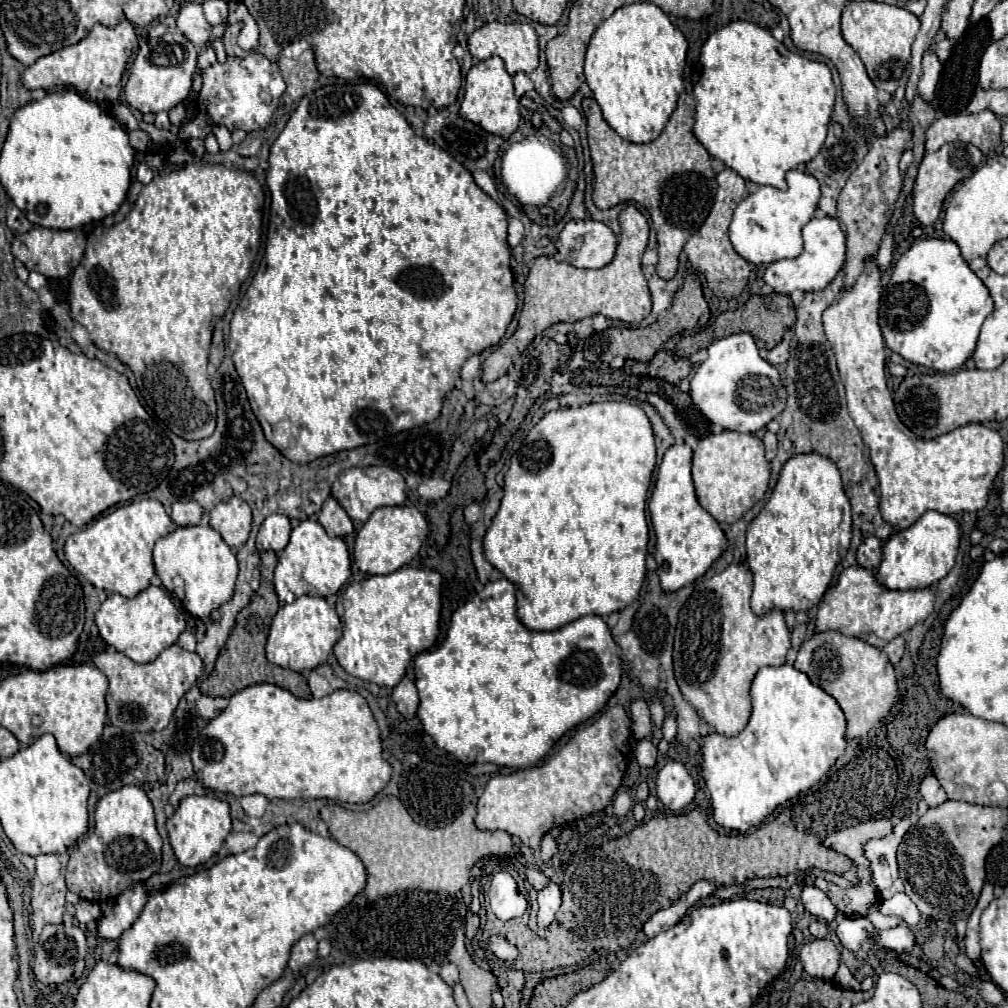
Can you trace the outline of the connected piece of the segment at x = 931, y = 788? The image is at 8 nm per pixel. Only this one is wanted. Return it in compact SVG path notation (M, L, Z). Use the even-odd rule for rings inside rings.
M927 775L919 787L919 795L927 801L929 807L935 807L935 805L941 805L947 801L947 793L943 791L941 783L935 779L935 775Z

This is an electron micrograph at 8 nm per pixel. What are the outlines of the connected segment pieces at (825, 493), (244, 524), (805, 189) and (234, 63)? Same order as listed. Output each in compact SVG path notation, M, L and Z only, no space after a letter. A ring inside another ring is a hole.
M809 453L791 457L781 477L763 507L763 511L747 527L747 563L753 575L753 595L751 607L761 617L773 609L807 613L819 605L827 587L831 585L837 563L847 555L851 541L851 505L841 485L841 475L835 463L827 457Z
M231 497L227 501L221 501L211 511L209 525L217 533L221 533L229 547L239 549L247 541L251 531L251 509L243 499Z
M793 169L787 175L787 185L787 191L779 191L769 185L759 187L755 193L743 199L733 213L733 221L729 227L731 243L735 251L749 263L769 265L779 259L793 259L803 251L801 229L813 219L813 213L817 209L821 197L819 181L813 175Z
M251 53L247 59L227 59L223 65L215 63L203 71L203 89L199 93L199 107L213 117L213 123L225 123L231 131L257 131L267 127L271 115L285 91L285 81L277 65L267 61L261 53Z

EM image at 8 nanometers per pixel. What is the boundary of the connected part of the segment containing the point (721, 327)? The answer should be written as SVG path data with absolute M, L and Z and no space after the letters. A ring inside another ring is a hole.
M771 293L771 295L753 295L743 307L739 307L737 311L725 311L721 313L715 323L705 331L705 333L699 333L699 335L693 335L693 337L687 337L687 341L681 341L679 343L679 355L687 357L691 353L695 353L697 349L701 349L703 345L707 347L713 339L721 339L721 337L727 337L727 335L733 335L733 333L741 333L741 331L747 331L755 337L757 341L757 347L761 349L773 349L785 335L787 329L791 329L795 325L795 307L793 307L793 301L791 297L787 295L779 295L779 293Z

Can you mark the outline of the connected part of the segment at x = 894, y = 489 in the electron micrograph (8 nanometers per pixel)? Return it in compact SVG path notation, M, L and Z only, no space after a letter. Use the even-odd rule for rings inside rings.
M867 259L863 273L855 281L855 285L845 291L837 303L833 303L823 313L823 325L827 341L831 343L831 351L837 359L837 369L841 373L841 381L847 391L847 407L849 415L855 421L859 435L863 443L869 447L869 457L875 467L879 489L881 489L881 501L879 509L883 519L891 527L907 529L911 527L925 511L933 509L945 515L955 515L963 511L979 511L987 505L989 489L993 485L995 475L1003 467L1003 439L997 431L983 427L981 423L969 423L965 427L959 427L951 433L945 433L937 439L919 439L915 437L903 423L897 419L893 397L887 389L885 379L885 343L879 329L879 293L881 293L881 273L875 263L875 259Z

